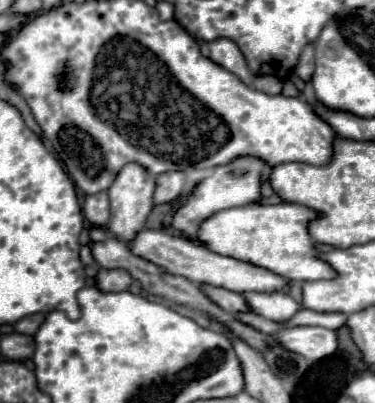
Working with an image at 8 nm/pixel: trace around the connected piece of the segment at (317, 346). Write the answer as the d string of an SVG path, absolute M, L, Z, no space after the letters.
M291 327L275 335L275 339L289 351L295 351L311 361L331 357L339 349L337 331L325 327Z

